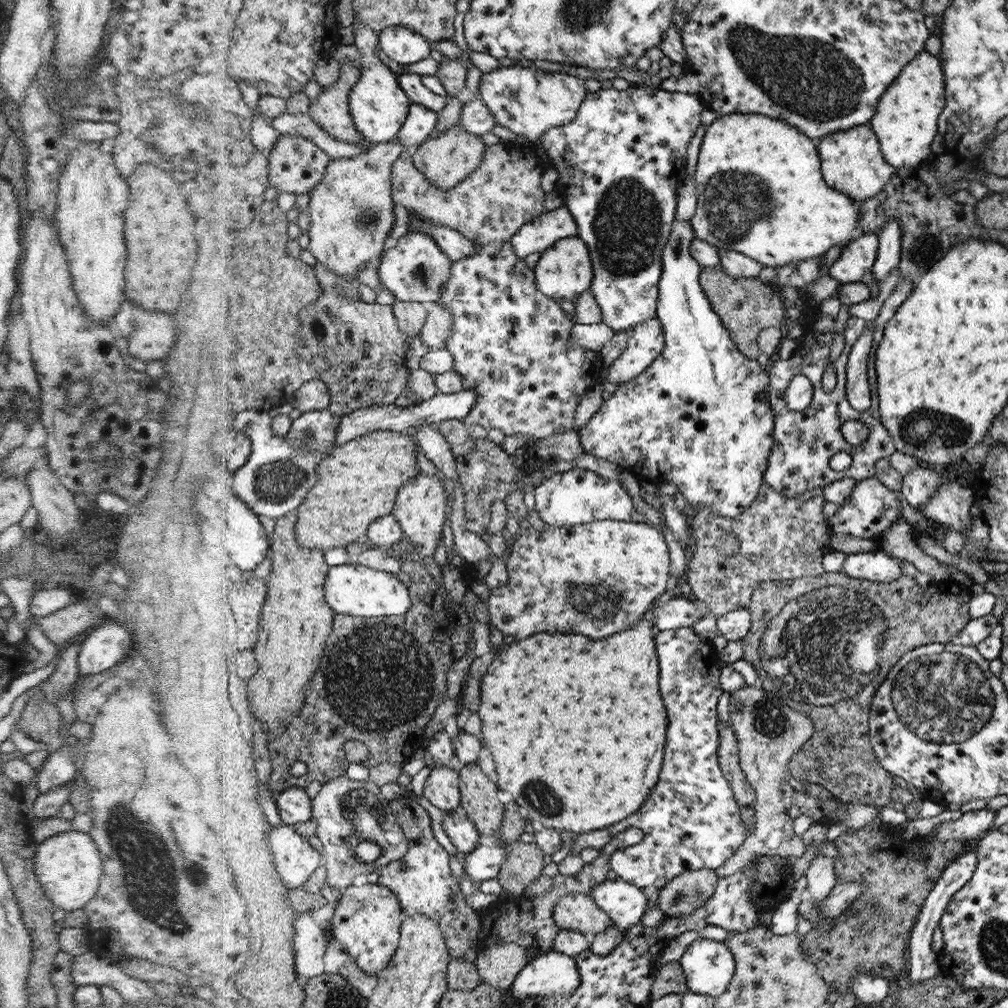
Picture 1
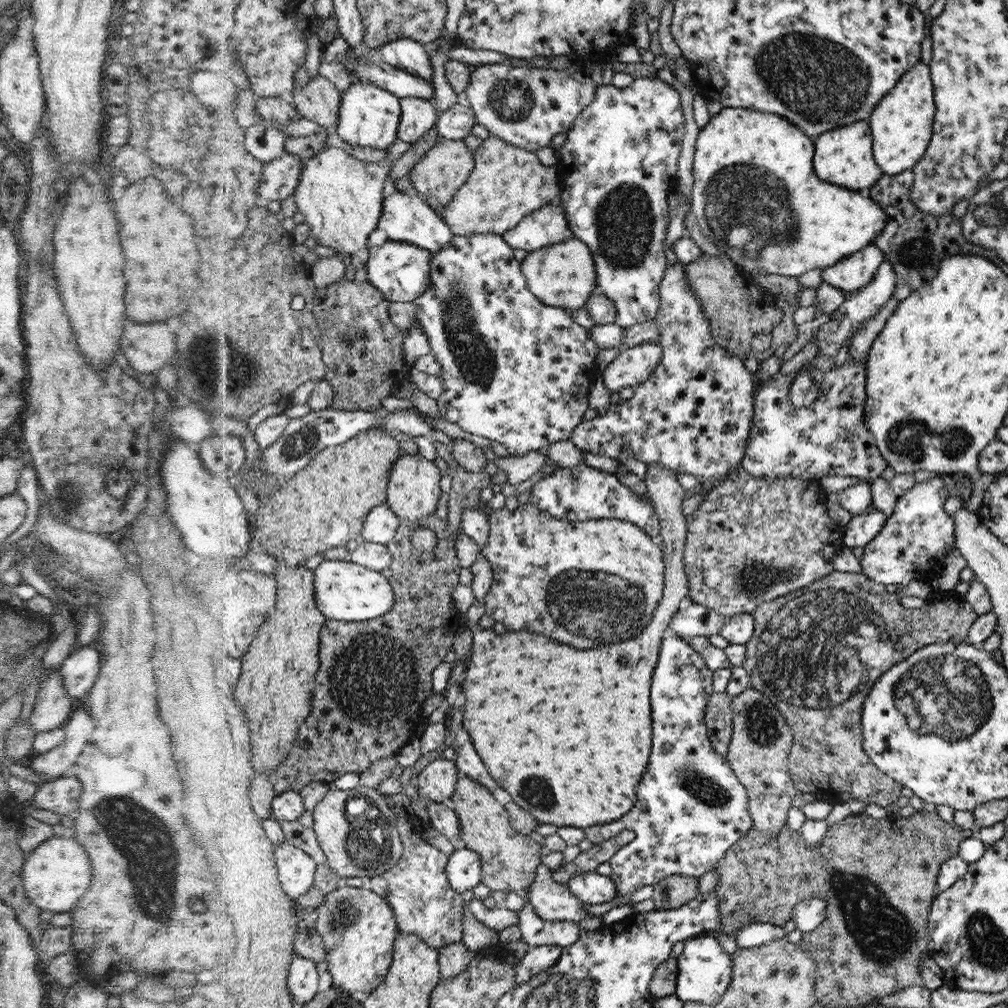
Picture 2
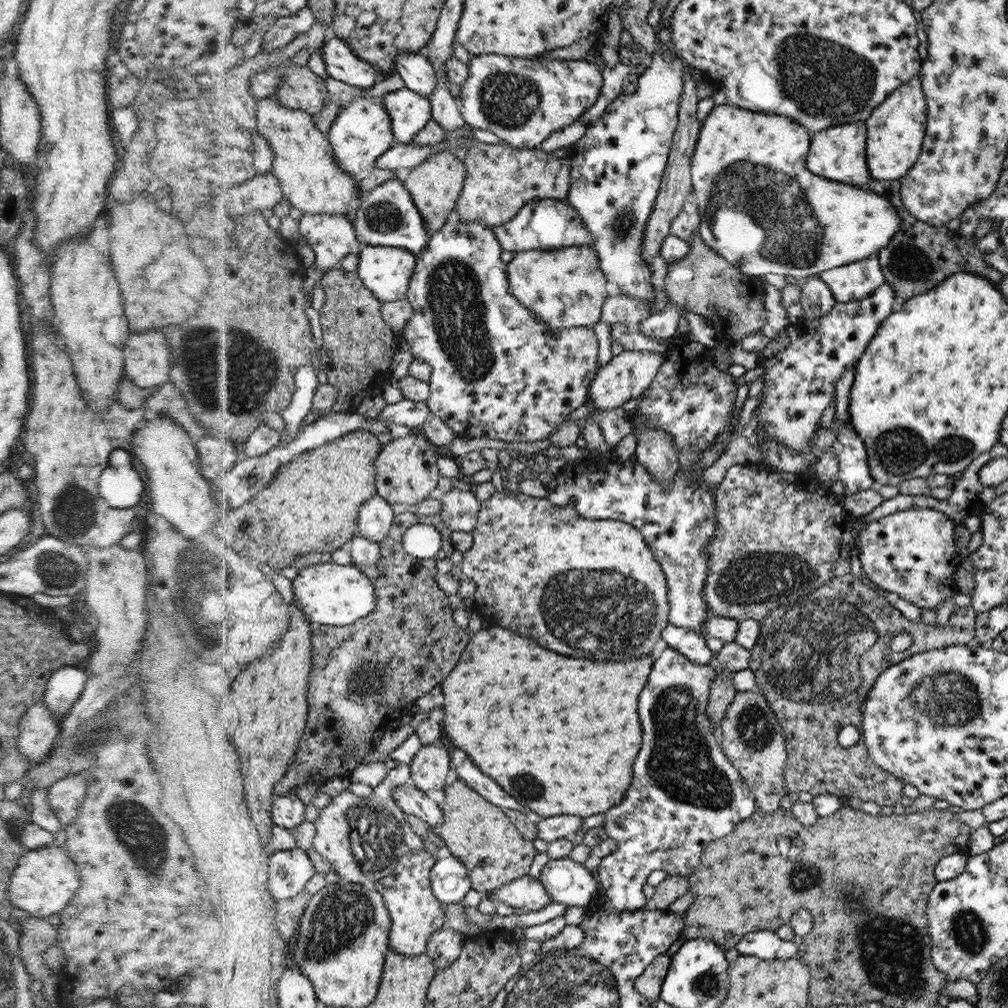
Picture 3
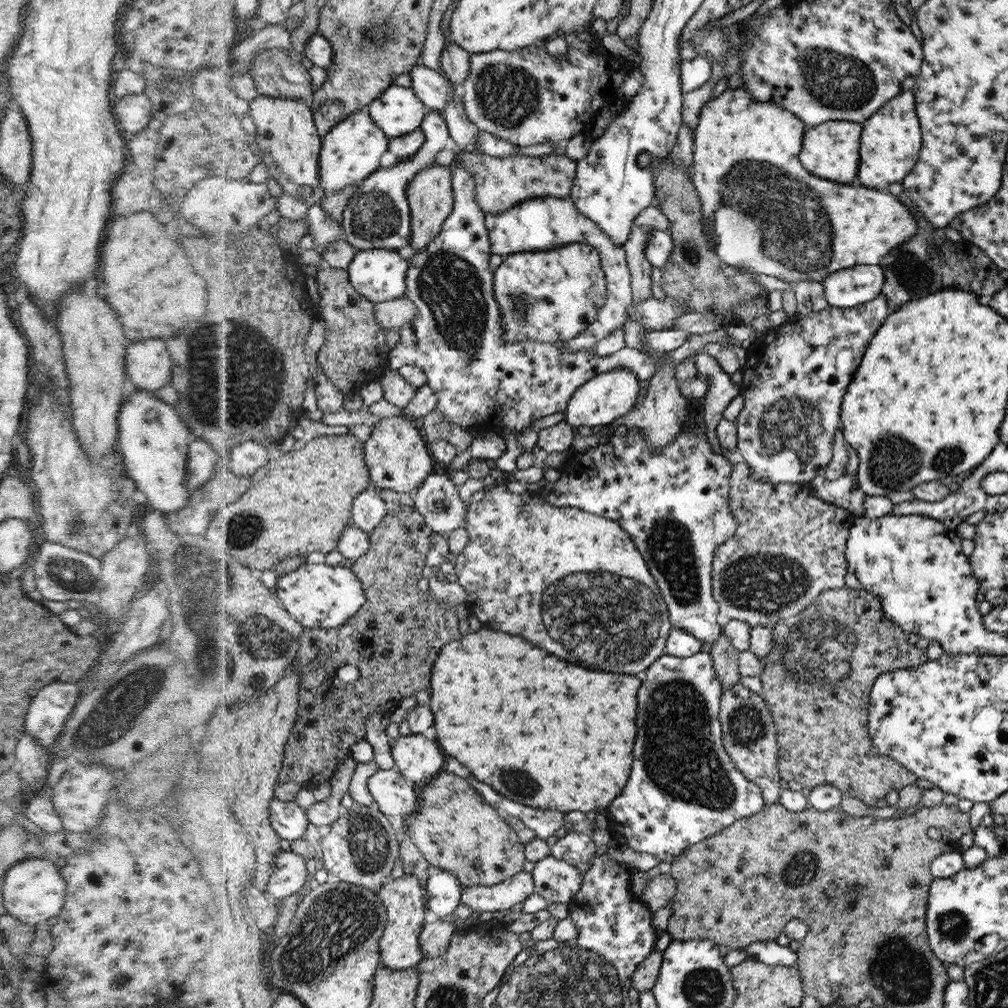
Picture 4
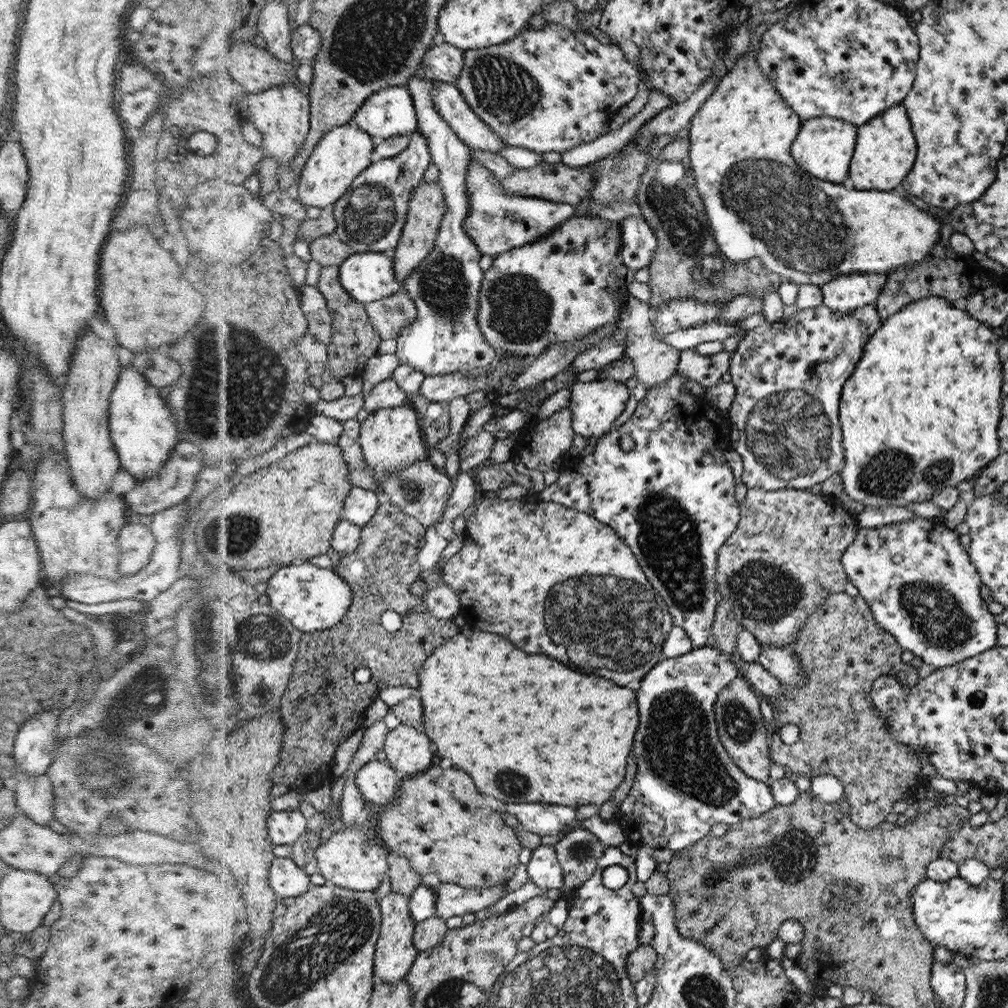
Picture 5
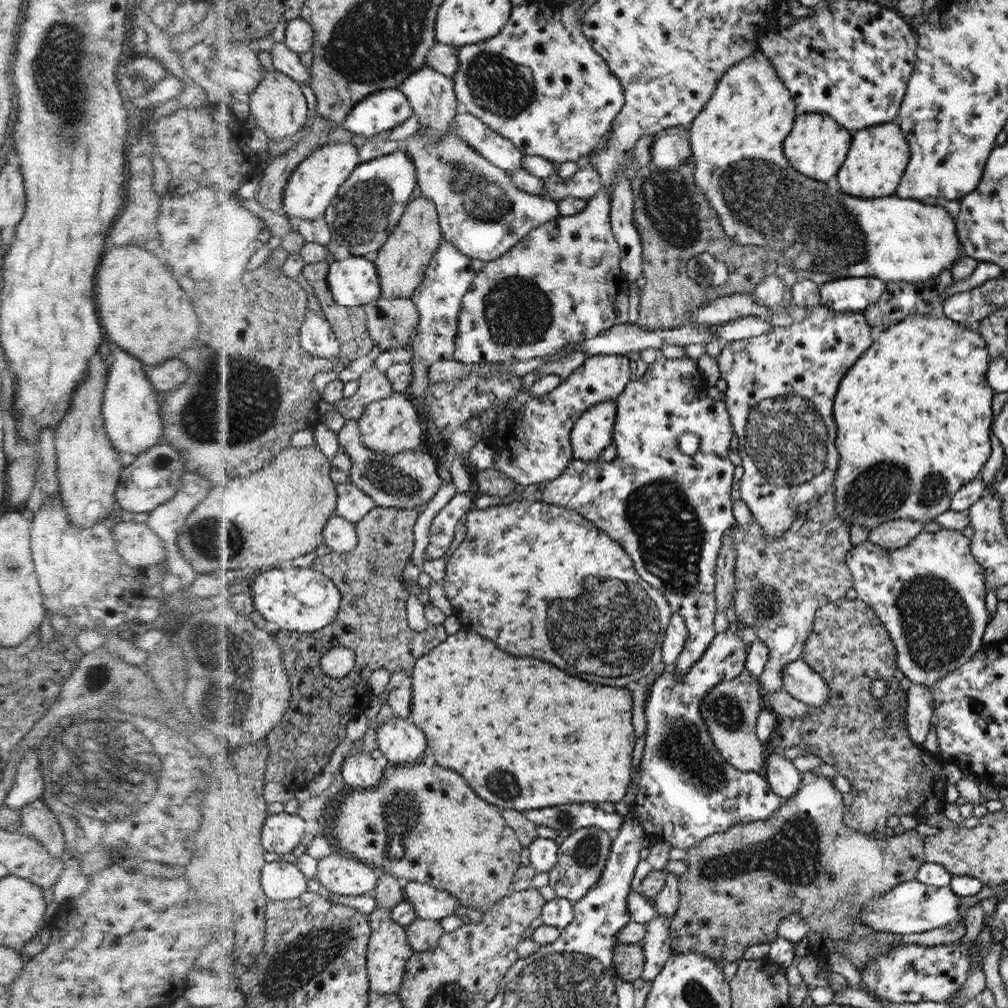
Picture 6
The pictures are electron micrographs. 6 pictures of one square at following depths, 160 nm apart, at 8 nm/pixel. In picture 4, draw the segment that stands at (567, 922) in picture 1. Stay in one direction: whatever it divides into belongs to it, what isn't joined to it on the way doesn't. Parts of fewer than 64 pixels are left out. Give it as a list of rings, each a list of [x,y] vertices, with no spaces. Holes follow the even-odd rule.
[[[522,870],[516,876],[507,878],[497,885],[465,887],[461,903],[487,916],[524,902],[532,892],[534,892],[532,875]]]

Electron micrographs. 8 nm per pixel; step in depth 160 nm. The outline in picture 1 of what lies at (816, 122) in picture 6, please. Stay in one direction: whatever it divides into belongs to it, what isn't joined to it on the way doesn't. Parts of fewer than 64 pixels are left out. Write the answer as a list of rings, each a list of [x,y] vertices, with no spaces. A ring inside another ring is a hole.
[[[868,124],[830,133],[819,140],[818,150],[822,150],[822,170],[826,170],[826,182],[834,190],[860,202],[877,197],[890,178],[901,171],[884,157],[877,134]]]

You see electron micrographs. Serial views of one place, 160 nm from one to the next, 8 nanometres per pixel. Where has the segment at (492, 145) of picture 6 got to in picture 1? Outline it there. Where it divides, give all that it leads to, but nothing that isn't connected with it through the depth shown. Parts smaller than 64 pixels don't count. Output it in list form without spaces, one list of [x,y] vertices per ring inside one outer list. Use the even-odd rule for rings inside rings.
[[[391,26],[383,30],[379,37],[382,50],[402,65],[416,64],[432,54],[429,38],[408,26]]]

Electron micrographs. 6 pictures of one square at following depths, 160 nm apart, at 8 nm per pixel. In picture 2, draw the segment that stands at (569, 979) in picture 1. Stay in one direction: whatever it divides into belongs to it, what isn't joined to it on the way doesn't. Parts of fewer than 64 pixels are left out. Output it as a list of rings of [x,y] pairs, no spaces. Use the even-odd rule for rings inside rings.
[[[558,945],[533,947],[515,966],[517,984],[528,982],[534,974],[554,966],[560,960],[563,948]]]

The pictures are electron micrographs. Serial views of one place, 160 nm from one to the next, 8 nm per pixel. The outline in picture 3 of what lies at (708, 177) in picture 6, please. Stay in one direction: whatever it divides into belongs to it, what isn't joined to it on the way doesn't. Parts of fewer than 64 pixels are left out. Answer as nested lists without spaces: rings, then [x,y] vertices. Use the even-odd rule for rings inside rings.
[[[728,103],[714,105],[711,109],[701,124],[691,158],[691,181],[699,210],[708,216],[709,228],[716,239],[715,248],[720,249],[720,238],[716,234],[718,228],[730,226],[731,238],[742,242],[742,250],[736,254],[736,258],[730,259],[724,255],[730,265],[738,267],[743,264],[744,250],[752,252],[758,233],[762,232],[764,246],[761,246],[760,252],[764,252],[765,259],[790,263],[796,268],[818,268],[819,276],[823,274],[820,270],[837,269],[838,266],[875,257],[898,232],[900,216],[888,200],[874,194],[869,188],[834,182],[812,174],[806,168],[808,148],[810,136],[806,134],[804,126],[786,115],[746,110]],[[730,164],[732,176],[718,178],[730,172]]]

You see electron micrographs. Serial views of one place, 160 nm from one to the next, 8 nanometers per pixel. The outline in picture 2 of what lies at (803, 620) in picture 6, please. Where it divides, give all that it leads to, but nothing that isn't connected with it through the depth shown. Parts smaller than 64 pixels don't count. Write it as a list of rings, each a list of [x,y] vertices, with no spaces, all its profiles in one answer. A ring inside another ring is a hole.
[[[740,466],[729,481],[712,487],[697,510],[685,517],[689,529],[684,552],[689,595],[694,603],[727,618],[737,614],[752,615],[762,603],[793,593],[828,576],[835,571],[834,556],[842,550],[840,532],[843,526],[830,518],[818,480],[790,478],[789,481],[773,483],[764,478],[754,478]]]

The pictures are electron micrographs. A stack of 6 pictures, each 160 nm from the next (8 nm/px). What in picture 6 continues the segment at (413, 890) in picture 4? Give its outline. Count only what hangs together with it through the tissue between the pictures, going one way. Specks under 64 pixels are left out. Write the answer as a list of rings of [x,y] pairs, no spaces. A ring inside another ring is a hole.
[[[377,908],[371,913],[373,938],[369,944],[369,977],[375,997],[399,994],[406,981],[407,968],[416,950],[410,944],[406,926],[393,918],[393,908]]]

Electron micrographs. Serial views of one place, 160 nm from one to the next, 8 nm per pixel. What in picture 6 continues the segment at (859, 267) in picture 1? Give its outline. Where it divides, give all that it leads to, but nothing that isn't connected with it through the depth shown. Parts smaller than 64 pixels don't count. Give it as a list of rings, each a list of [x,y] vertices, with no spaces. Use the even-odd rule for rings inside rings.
[[[873,277],[844,278],[821,283],[820,304],[841,313],[862,312],[885,293],[887,284],[882,279]]]

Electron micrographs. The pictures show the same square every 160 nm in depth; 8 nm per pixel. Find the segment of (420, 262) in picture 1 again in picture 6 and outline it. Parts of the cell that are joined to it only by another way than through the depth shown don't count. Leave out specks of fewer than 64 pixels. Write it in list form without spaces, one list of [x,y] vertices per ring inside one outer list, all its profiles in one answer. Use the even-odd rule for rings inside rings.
[[[352,254],[346,260],[332,262],[330,272],[330,286],[334,298],[344,307],[364,308],[366,304],[372,304],[383,298],[384,287],[381,281],[381,272],[378,271],[378,264],[368,260],[364,256]]]

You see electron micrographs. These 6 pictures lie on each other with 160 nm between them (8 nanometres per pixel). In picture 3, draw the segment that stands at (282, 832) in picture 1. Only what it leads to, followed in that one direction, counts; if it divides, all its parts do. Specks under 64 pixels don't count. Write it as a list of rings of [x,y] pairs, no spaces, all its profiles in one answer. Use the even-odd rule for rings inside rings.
[[[302,847],[281,850],[271,857],[269,889],[279,901],[296,898],[316,874],[316,866]]]

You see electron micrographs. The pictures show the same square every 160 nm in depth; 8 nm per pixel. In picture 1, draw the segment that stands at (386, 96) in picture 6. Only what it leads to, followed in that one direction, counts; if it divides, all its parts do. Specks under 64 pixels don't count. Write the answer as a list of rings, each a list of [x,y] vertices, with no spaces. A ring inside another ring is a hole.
[[[414,103],[411,106],[408,120],[402,127],[399,140],[406,146],[412,146],[412,144],[422,146],[425,142],[434,138],[434,132],[437,129],[440,118],[440,112]]]

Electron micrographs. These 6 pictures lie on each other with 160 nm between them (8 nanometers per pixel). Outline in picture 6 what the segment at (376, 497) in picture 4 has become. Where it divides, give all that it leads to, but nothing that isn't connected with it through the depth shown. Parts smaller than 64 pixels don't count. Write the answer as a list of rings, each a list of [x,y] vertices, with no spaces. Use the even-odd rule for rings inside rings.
[[[353,482],[339,484],[337,489],[340,498],[336,514],[350,519],[352,522],[359,523],[377,507],[374,497]]]

